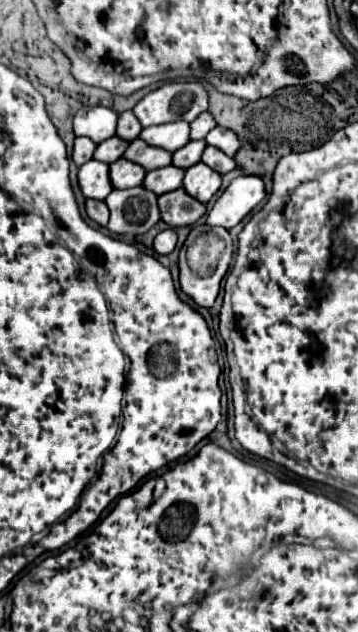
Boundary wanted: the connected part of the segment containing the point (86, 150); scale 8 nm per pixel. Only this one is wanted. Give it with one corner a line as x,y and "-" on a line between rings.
76,138
74,140
74,150
72,150
72,160
76,166
82,166
86,164
88,160
92,160
92,154
94,154
94,148
96,144
92,144
90,138

